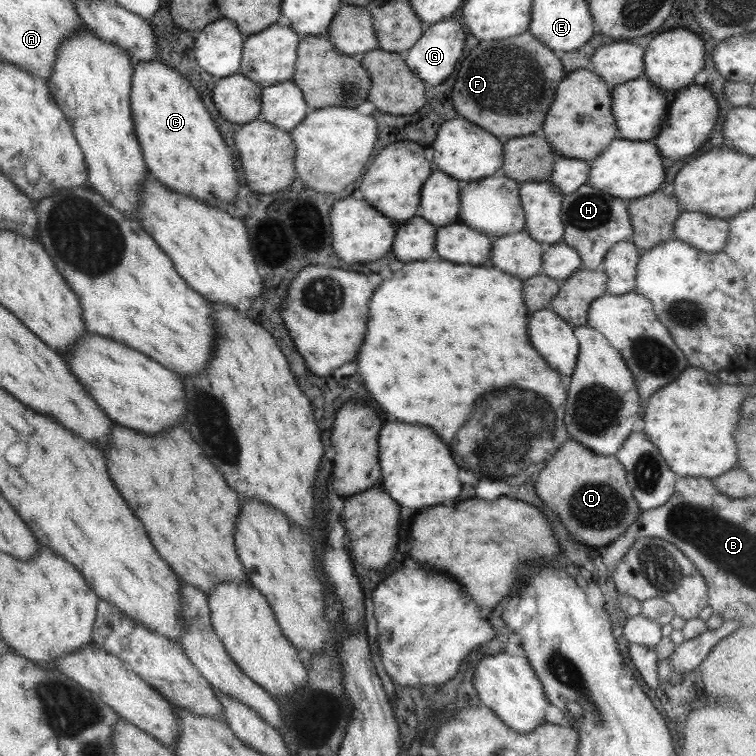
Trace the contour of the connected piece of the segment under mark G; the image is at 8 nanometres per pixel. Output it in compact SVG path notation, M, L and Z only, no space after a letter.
M452 18L429 25L425 30L421 31L421 36L417 38L415 44L407 52L405 62L407 62L409 70L413 70L413 74L425 84L431 84L431 86L441 84L451 74L451 70L455 68L455 64L457 64L457 60L461 56L463 42L465 42L467 34L467 31Z

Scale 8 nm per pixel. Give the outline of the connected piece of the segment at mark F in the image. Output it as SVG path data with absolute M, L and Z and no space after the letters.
M528 30L514 37L479 42L467 58L459 62L451 100L455 115L499 139L533 135L542 126L553 100L555 86L566 76L560 60Z

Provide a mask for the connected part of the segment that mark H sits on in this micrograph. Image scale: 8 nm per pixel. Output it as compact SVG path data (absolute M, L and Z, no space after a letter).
M583 184L562 196L560 221L564 231L563 242L573 247L579 255L581 269L600 270L604 254L619 241L629 240L632 228L627 213L627 202L613 198L601 190Z

